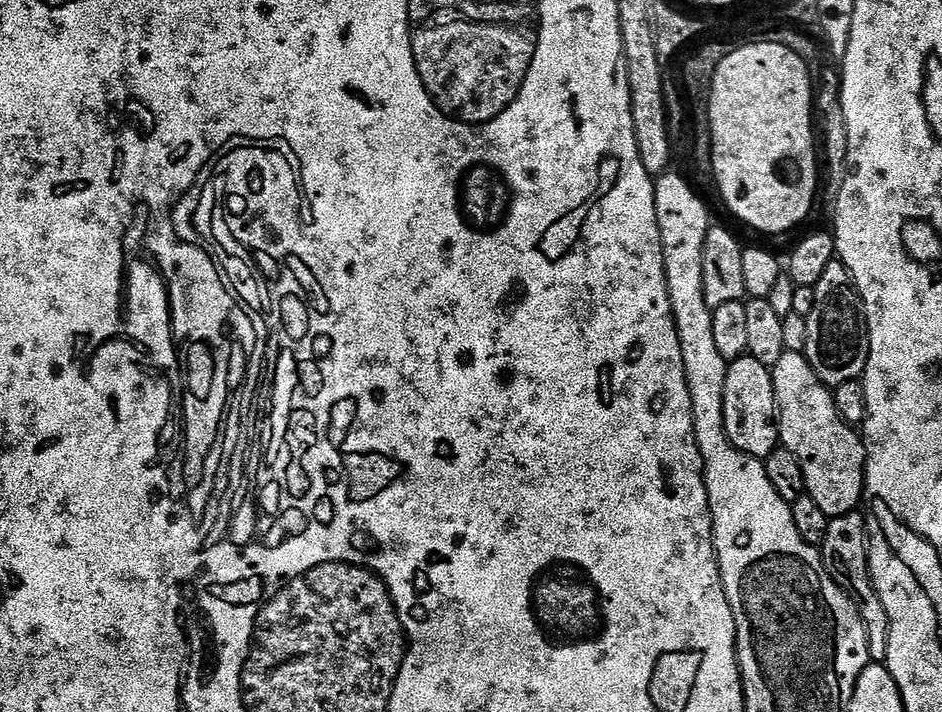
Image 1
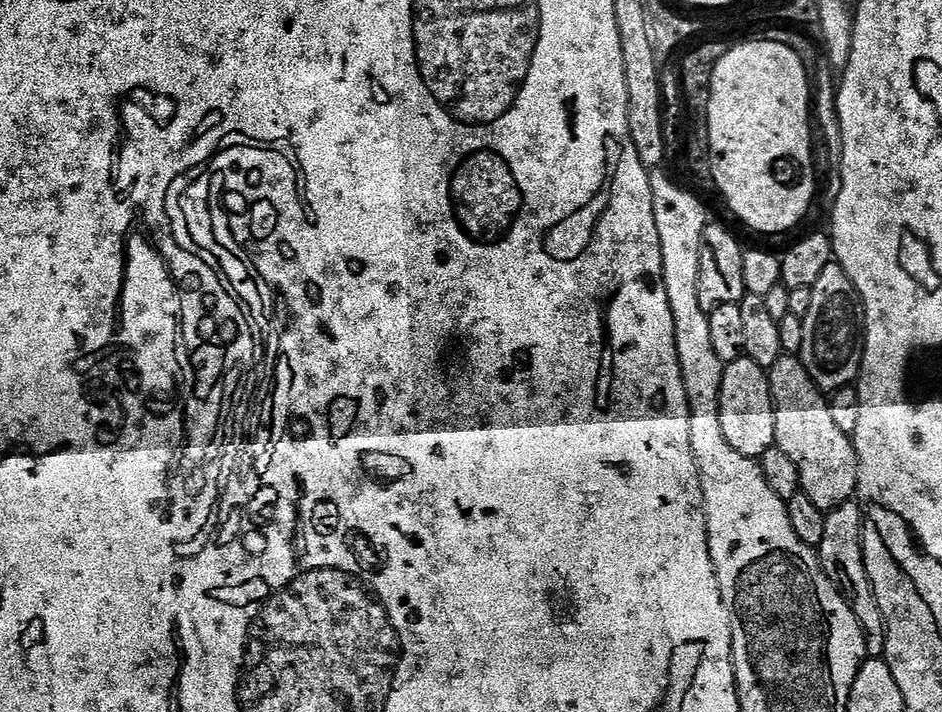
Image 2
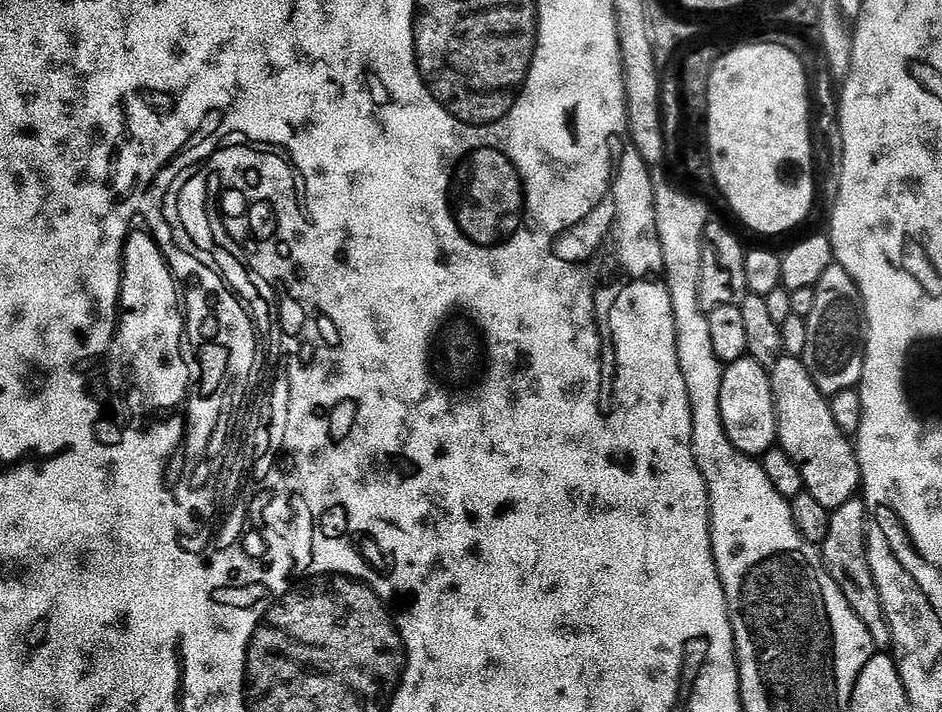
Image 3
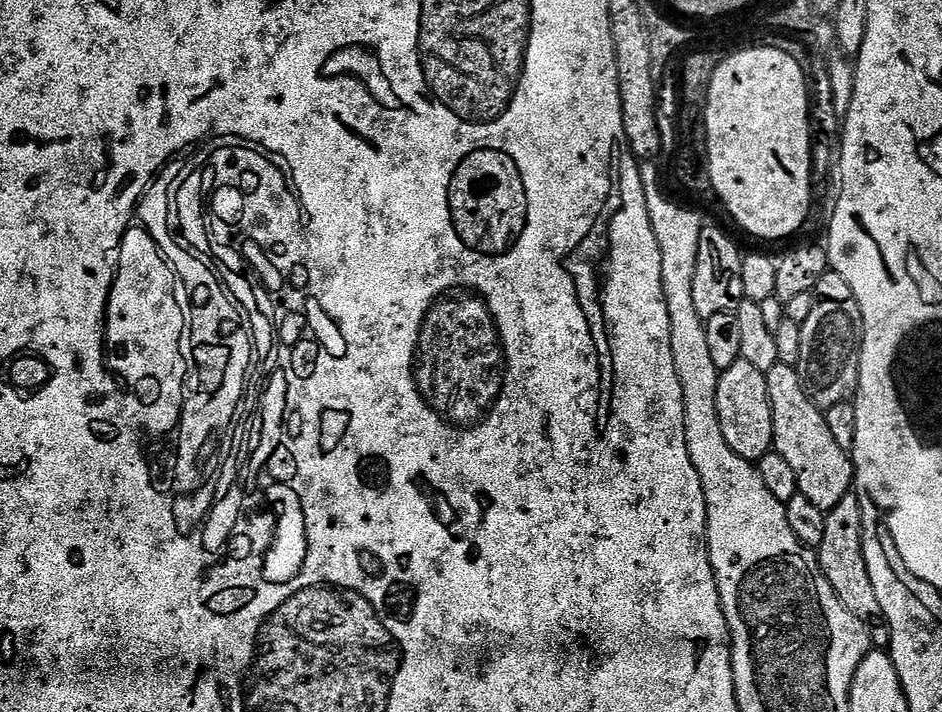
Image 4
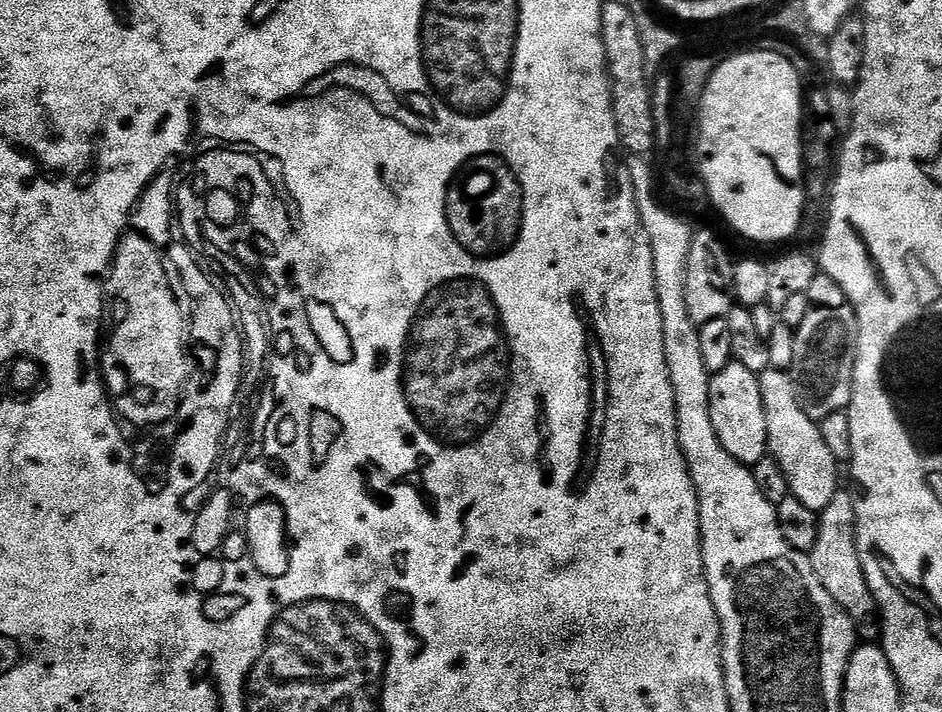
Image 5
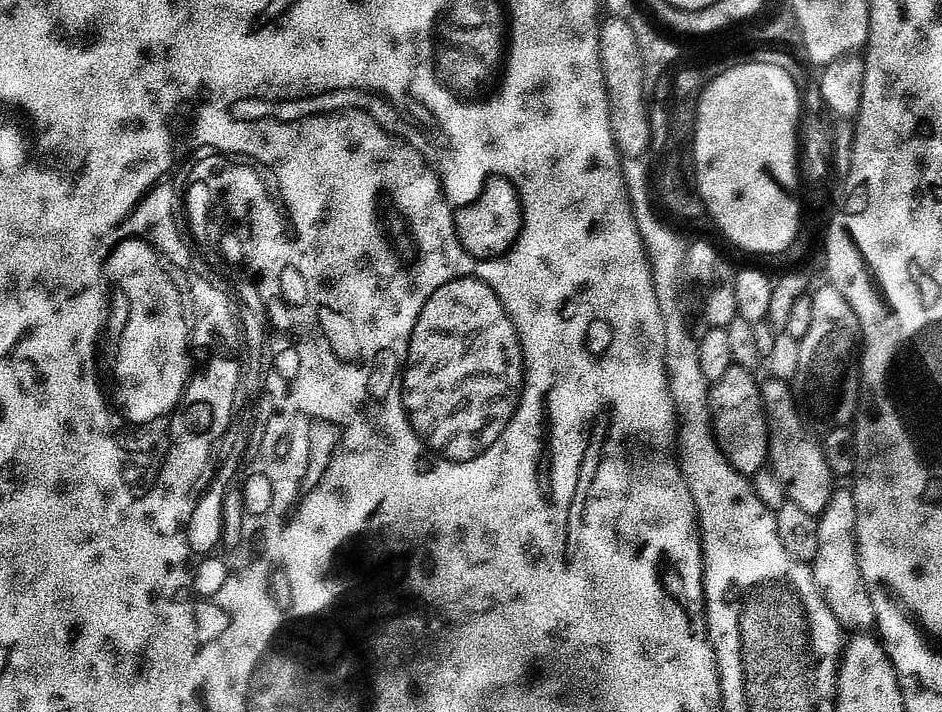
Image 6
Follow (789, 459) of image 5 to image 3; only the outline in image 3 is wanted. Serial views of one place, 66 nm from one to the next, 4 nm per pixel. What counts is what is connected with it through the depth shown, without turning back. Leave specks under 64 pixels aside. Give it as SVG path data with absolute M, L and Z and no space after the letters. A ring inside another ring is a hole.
M781 355L771 365L772 401L776 404L776 438L780 451L787 454L798 466L800 477L804 483L804 491L809 492L814 502L822 502L829 510L841 508L847 500L857 495L860 486L860 469L856 467L856 454L853 445L840 433L832 412L828 409L829 401L820 395L814 382L804 369L803 359Z

